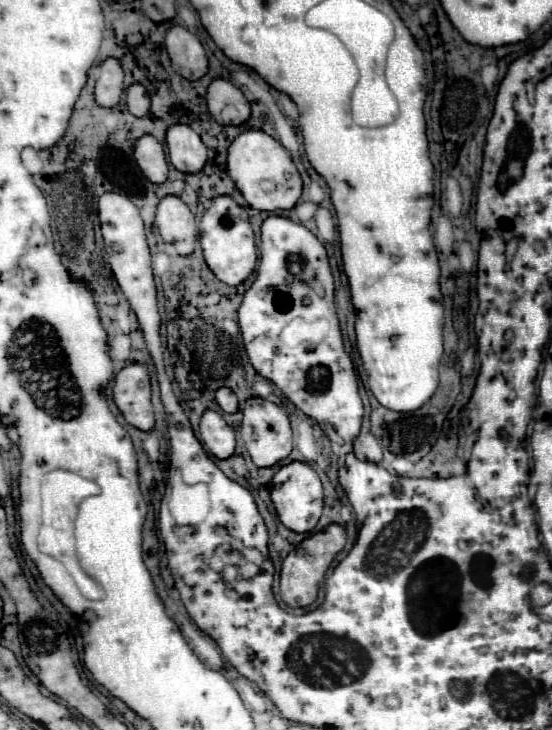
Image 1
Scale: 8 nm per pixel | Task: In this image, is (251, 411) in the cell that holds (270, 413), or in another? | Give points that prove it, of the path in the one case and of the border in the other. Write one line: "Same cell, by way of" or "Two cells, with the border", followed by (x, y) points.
Same cell, by way of (270, 414)

